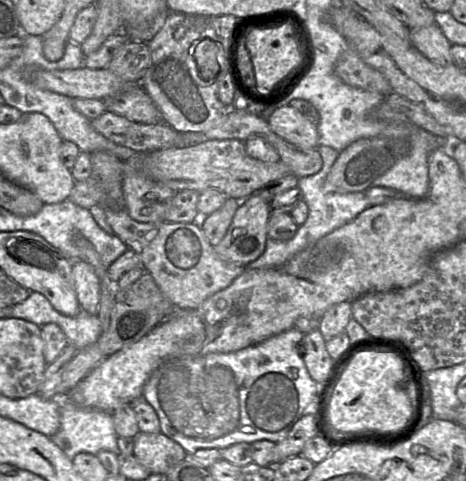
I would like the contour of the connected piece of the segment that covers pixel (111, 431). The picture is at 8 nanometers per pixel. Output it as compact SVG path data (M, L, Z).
M65 397L60 401L60 422L60 429L51 439L69 459L73 460L80 452L97 455L100 451L111 451L120 454L119 436L115 431L112 413L77 406Z

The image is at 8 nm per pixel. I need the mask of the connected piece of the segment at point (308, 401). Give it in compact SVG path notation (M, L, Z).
M298 318L295 327L274 335L263 342L249 346L242 350L231 353L211 353L199 357L181 357L171 359L155 370L143 387L142 397L154 408L157 413L160 432L177 442L186 451L187 455L192 455L199 449L213 448L223 450L231 445L246 442L252 444L260 440L268 440L277 443L284 439L292 426L305 414L312 413L315 393L318 383L315 382L305 366L302 358L303 338L305 334L318 329L320 319Z

